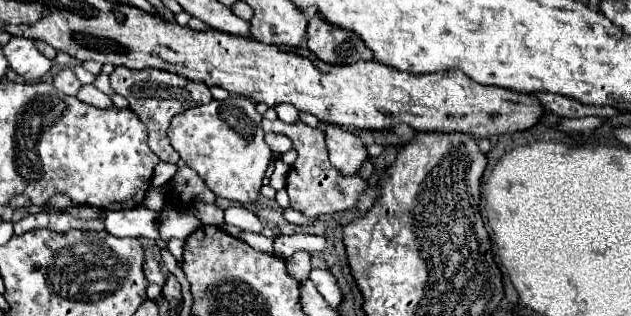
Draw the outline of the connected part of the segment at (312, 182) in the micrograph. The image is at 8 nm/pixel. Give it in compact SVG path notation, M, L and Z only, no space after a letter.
M264 120L264 130L286 134L292 140L294 150L298 152L298 158L290 166L290 172L286 178L286 192L290 196L290 208L292 210L296 210L304 216L320 216L320 214L350 210L358 204L358 198L366 190L366 180L360 178L358 174L342 176L330 164L328 150L324 144L324 132L320 128L310 128L300 120L294 124L284 124L282 120L274 120L274 122Z

